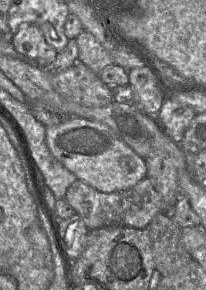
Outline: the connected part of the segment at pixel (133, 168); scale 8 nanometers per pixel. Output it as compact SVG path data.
M65 117L60 124L46 127L46 144L52 155L78 180L102 193L129 189L147 176L145 159L98 121Z

